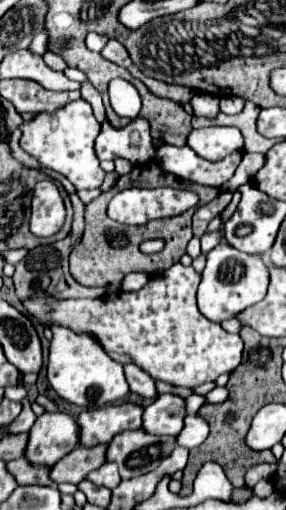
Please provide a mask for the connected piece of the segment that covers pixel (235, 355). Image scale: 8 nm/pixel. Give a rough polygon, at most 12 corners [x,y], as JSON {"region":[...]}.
{"region":[[181,263],[137,293],[23,301],[111,359],[197,387],[231,373],[239,335],[197,309]]}

